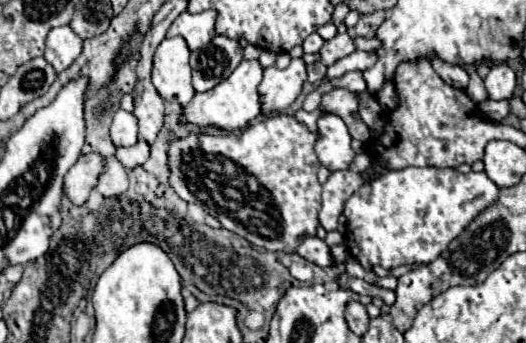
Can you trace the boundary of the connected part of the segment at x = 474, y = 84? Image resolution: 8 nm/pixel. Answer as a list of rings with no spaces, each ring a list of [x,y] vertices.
[[[470,70],[468,74],[470,74],[470,84],[468,84],[468,88],[466,88],[468,96],[470,96],[474,102],[486,100],[488,94],[486,94],[486,88],[484,88],[484,80],[478,76],[476,70]]]

